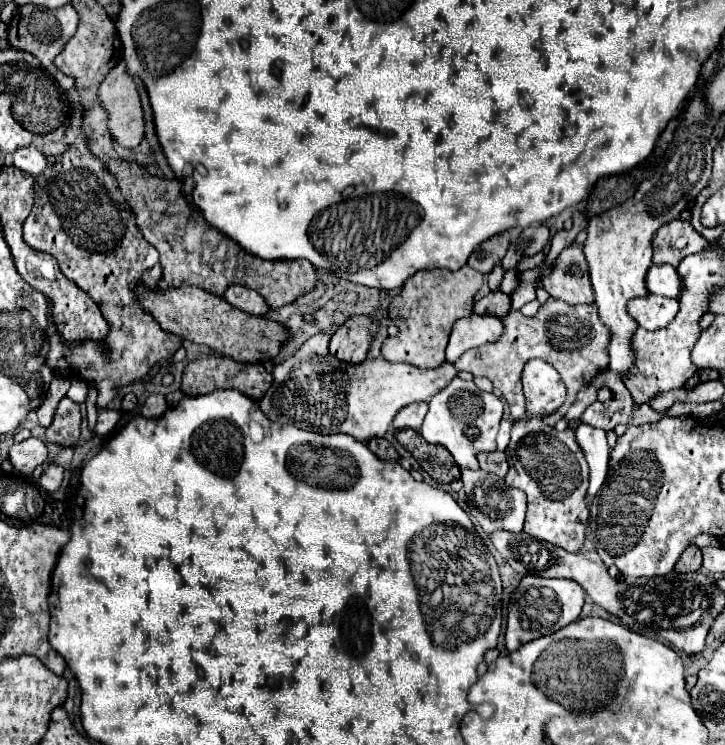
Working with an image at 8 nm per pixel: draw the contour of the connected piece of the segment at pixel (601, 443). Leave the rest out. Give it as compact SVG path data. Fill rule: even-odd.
M578 425L576 429L576 441L588 461L590 467L590 487L588 487L588 499L594 497L594 493L602 487L608 471L608 457L610 447L606 443L606 431L590 427L590 425Z

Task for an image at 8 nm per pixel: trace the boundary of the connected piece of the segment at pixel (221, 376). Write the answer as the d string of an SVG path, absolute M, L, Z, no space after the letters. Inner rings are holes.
M200 355L196 361L188 363L182 377L182 389L186 395L204 395L214 389L238 389L254 401L260 401L264 391L272 385L272 375L268 377L262 363L238 363L226 355Z

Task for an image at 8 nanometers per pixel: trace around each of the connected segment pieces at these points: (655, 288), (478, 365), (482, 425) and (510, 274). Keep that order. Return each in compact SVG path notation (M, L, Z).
M652 265L646 273L646 289L652 295L678 297L680 295L680 277L672 265L670 267Z
M550 297L544 305L540 305L536 317L524 317L520 311L510 311L508 319L504 319L504 333L498 341L468 349L454 365L460 371L470 371L474 377L488 377L508 401L512 421L526 421L528 415L522 391L522 369L530 359L542 359L550 363L560 373L568 391L564 405L548 415L548 425L554 425L564 417L564 411L572 405L578 391L592 383L594 377L608 367L608 343L608 327L600 323L594 305L566 305L564 301Z
M456 377L444 391L432 397L428 405L430 409L420 427L420 435L428 443L444 445L452 453L460 469L480 469L476 455L496 449L498 423L504 409L502 401L494 393L484 393L482 389L478 389L474 381L464 381Z
M508 269L506 273L504 273L504 279L502 279L502 283L500 283L500 291L504 291L506 295L512 295L514 291L516 291L516 287L520 285L520 279L518 279L518 275L520 275L520 271L518 269Z

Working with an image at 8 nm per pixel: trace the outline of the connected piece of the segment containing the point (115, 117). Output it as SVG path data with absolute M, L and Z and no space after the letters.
M118 63L108 75L106 79L100 83L98 87L98 99L100 99L100 107L108 113L108 131L114 139L114 143L118 143L124 149L134 149L138 147L138 143L144 137L144 119L142 119L142 107L140 107L140 99L138 99L138 91L136 91L136 83L134 79L126 73L124 63Z

